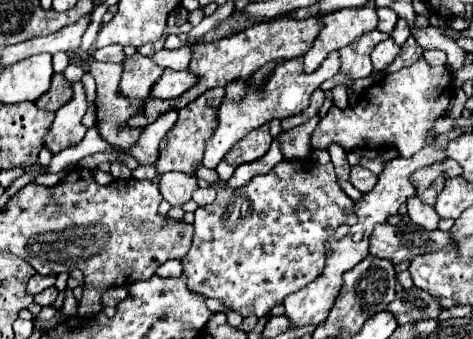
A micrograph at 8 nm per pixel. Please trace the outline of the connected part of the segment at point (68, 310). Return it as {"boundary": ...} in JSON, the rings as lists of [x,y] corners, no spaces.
{"boundary":[[[66,289],[66,301],[64,301],[64,305],[62,305],[60,311],[62,311],[64,317],[74,317],[78,313],[78,301],[74,299],[74,295],[72,295],[70,289]]]}

